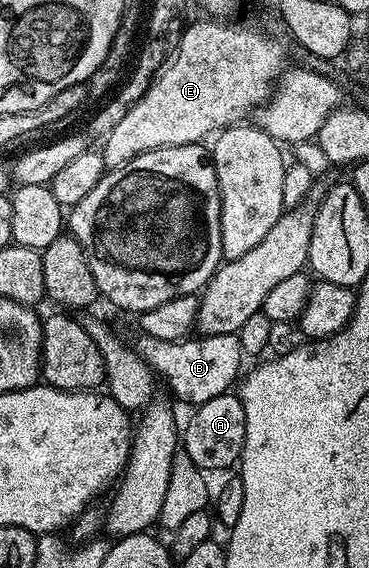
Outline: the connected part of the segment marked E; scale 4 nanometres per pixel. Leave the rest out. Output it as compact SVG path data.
M205 19L209 21L197 21L186 24L181 31L181 38L179 43L174 47L167 60L165 60L159 67L159 71L151 79L151 87L147 87L147 91L143 95L143 99L139 99L139 103L135 103L131 107L131 111L127 111L127 115L123 115L120 123L115 123L115 127L111 127L111 131L105 134L103 144L100 146L99 152L101 158L105 161L106 170L118 169L123 163L127 163L131 159L135 159L135 155L146 153L147 151L155 151L163 147L175 147L176 145L195 145L204 142L205 136L216 134L222 129L229 128L230 125L236 125L244 122L245 117L252 114L254 111L261 108L266 101L273 95L274 88L279 78L284 74L287 68L285 62L285 45L273 33L264 33L257 25L228 25L230 22L225 19Z

